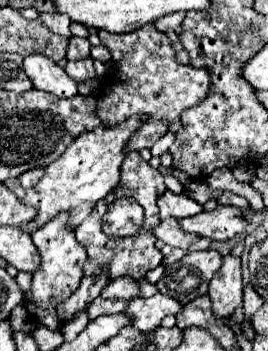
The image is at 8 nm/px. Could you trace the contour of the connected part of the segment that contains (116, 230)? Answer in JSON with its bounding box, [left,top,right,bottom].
[103,197,143,237]

